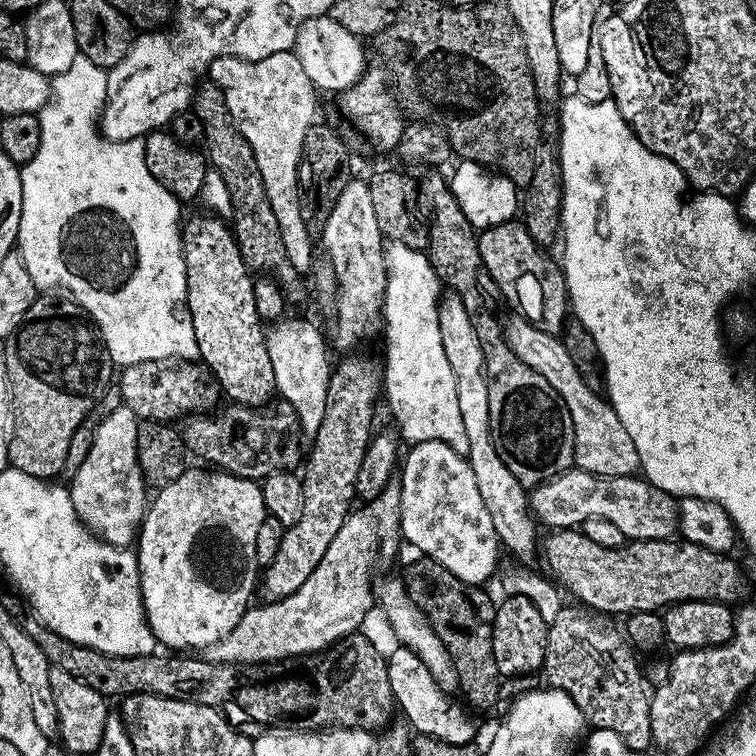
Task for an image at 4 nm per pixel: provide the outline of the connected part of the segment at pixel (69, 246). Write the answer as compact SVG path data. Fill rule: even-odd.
M77 54L74 62L62 74L51 77L48 101L38 113L40 121L40 141L38 154L30 158L28 164L20 168L20 181L22 182L22 218L16 235L16 248L22 262L26 262L26 270L30 278L40 290L52 290L57 284L57 289L63 290L77 305L90 317L100 333L103 351L117 366L137 364L147 360L163 360L165 362L192 362L199 357L198 342L194 338L194 326L188 309L188 287L186 286L186 262L184 261L184 242L182 239L182 216L180 220L181 201L170 194L146 170L144 157L144 141L127 140L114 142L106 140L98 131L100 112L106 102L106 86L108 73L103 68L94 66L90 58Z

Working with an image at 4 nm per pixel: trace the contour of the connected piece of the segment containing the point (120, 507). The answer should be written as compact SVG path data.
M120 407L103 417L95 428L90 452L83 459L82 466L70 476L72 505L78 518L93 536L116 548L131 545L137 539L140 526L144 523L145 511L150 503L150 492L136 458L137 423L138 417L134 414L134 410L125 407Z

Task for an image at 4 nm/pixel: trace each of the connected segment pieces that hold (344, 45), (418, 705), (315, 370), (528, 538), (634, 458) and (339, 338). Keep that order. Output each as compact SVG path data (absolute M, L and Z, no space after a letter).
M325 14L310 18L300 27L294 51L302 62L302 70L310 74L310 82L321 93L339 94L358 83L366 71L364 48L360 44L363 44L361 37L350 34L350 30L338 26L338 22L334 22L331 15Z
M396 646L391 653L387 653L388 673L390 674L390 690L397 709L404 711L403 719L421 736L433 736L447 744L471 744L477 738L476 728L472 720L459 708L452 704L453 697L434 682L426 662L414 654L414 650L403 646Z
M290 318L288 328L288 338L294 342L292 364L288 362L288 366L284 364L282 368L278 366L278 370L274 370L276 392L296 409L299 431L311 438L315 436L318 426L322 426L322 414L326 414L326 390L334 368L331 363L328 365L328 350L324 346L323 334L310 321Z
M451 290L445 291L438 301L438 328L442 330L442 350L446 354L446 362L450 362L450 370L454 370L454 387L458 390L458 410L462 413L462 422L466 425L467 457L470 470L474 470L474 479L478 485L478 494L482 494L482 502L486 502L486 511L490 514L490 522L494 522L494 530L498 534L505 553L513 552L521 556L521 561L528 562L538 552L538 521L532 515L529 493L520 485L518 478L510 474L506 462L498 458L498 450L492 441L492 423L490 422L490 390L484 369L482 346L478 343L478 334L474 334L474 326L470 322L470 314L466 314L466 306L462 306L462 298Z
M519 314L513 316L513 320L509 324L507 321L506 335L514 354L518 354L518 358L522 358L522 362L526 362L526 366L538 370L542 374L542 378L546 378L546 382L550 382L550 386L554 386L554 390L558 390L558 394L566 402L566 410L570 410L570 418L574 426L575 467L599 476L637 475L640 472L638 450L634 450L634 442L630 439L630 434L626 434L626 426L622 426L618 414L607 399L601 393L590 390L590 386L586 386L586 382L582 382L582 374L578 374L574 358L570 358L568 347L564 345L563 339L559 335L538 330Z
M353 178L338 194L338 202L330 210L330 214L324 219L322 233L324 232L324 244L328 247L328 260L333 277L336 282L336 329L332 336L336 344L344 350L352 350L355 344L360 344L381 329L382 309L384 306L384 287L388 281L386 274L386 262L384 261L384 250L386 238L378 226L378 217L374 214L374 202L370 202L370 190L367 183L362 179Z

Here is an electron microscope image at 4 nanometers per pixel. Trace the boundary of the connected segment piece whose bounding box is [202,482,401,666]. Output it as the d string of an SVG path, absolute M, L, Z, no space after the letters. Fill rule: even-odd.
M389 482L378 498L360 507L349 512L341 529L330 542L329 549L314 568L314 573L294 594L284 600L250 606L226 638L203 649L203 659L223 666L272 662L318 652L327 644L335 645L357 631L376 604L371 574L376 562L380 554L392 555L401 537L399 483Z

